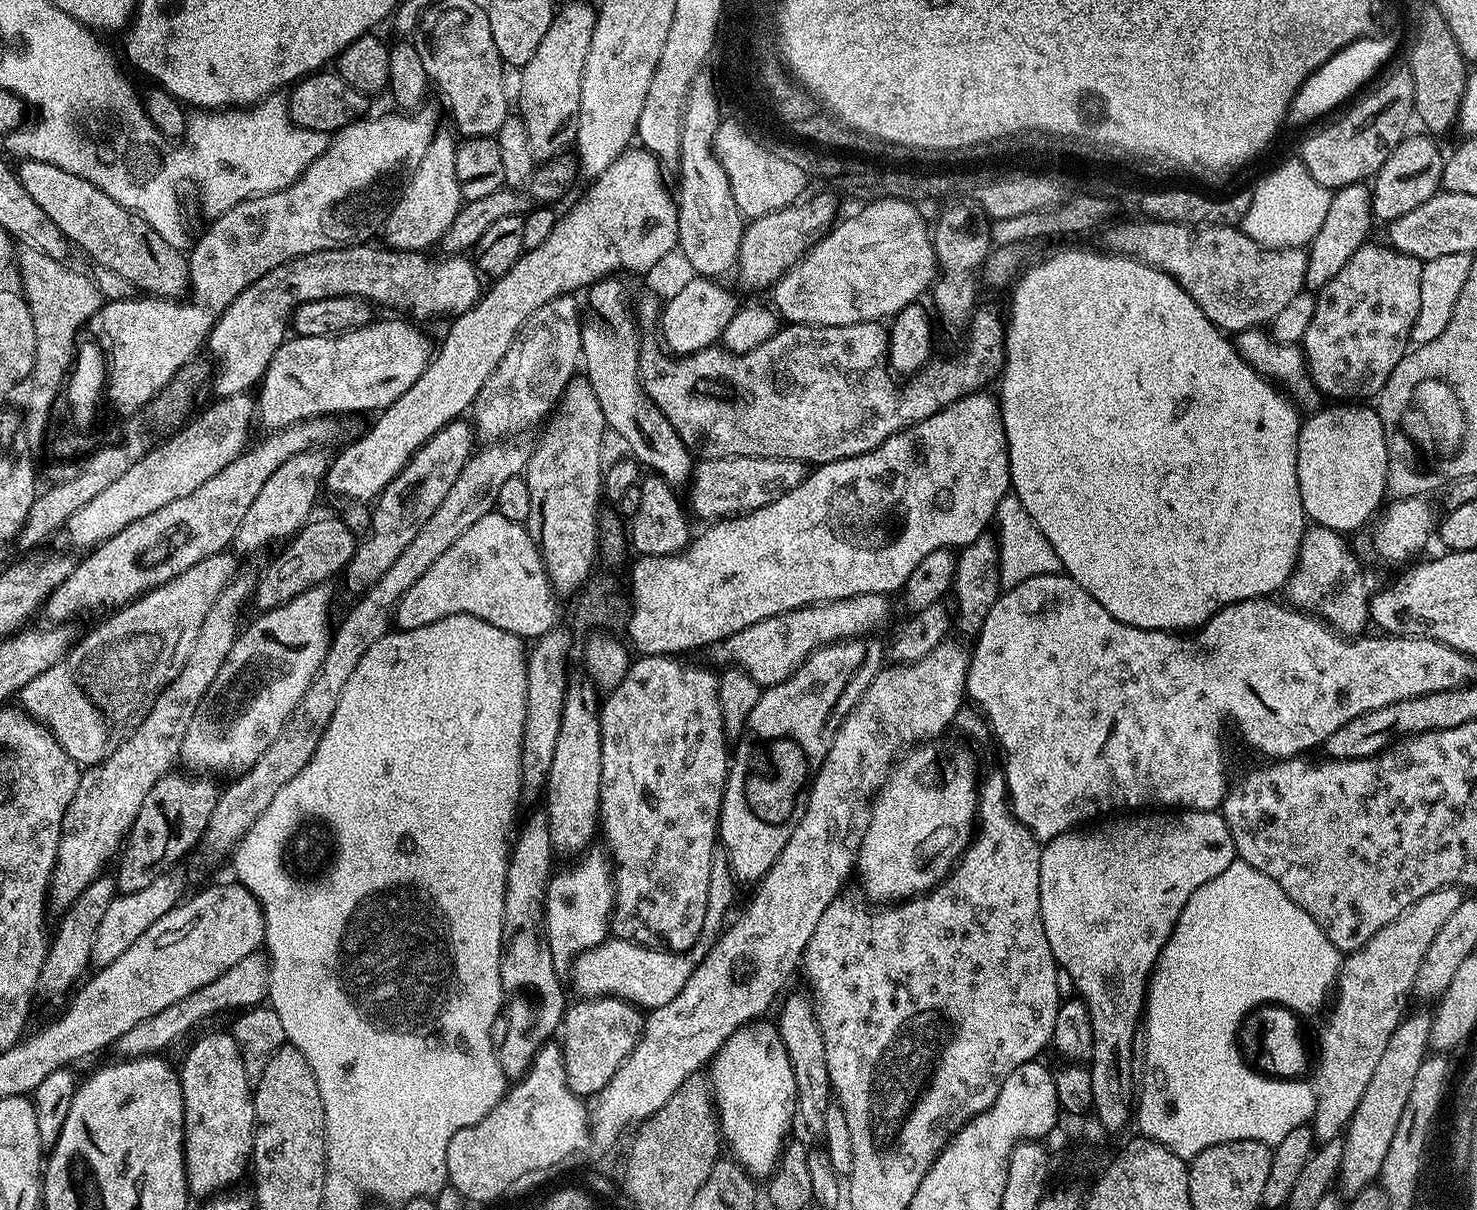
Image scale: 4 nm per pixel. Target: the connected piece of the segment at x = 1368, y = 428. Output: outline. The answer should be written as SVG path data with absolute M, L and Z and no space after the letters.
M1336 406L1340 408L1332 408L1324 410L1314 415L1308 422L1307 420L1301 425L1299 438L1296 440L1296 453L1298 454L1298 484L1300 494L1300 505L1303 513L1310 516L1313 523L1319 527L1333 529L1341 534L1348 534L1348 531L1360 527L1373 512L1378 496L1384 491L1386 486L1386 470L1384 461L1387 455L1384 444L1384 433L1380 428L1380 417L1373 410L1368 408L1364 410L1362 406Z

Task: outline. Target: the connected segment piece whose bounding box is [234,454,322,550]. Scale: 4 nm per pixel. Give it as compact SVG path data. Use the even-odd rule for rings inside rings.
M311 455L291 456L258 490L258 498L250 502L250 510L242 517L242 526L238 526L235 547L252 550L260 548L268 539L276 539L278 536L291 537L300 531L302 525L313 515L312 503L316 500L316 475L321 475L322 464L311 460Z

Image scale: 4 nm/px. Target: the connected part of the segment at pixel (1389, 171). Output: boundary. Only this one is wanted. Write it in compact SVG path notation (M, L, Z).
M1405 135L1399 146L1388 155L1386 162L1382 162L1371 181L1372 215L1377 221L1391 222L1402 218L1402 214L1410 214L1414 206L1422 206L1422 202L1441 191L1445 153L1440 153L1440 148L1436 145L1439 143L1431 135L1412 135Z

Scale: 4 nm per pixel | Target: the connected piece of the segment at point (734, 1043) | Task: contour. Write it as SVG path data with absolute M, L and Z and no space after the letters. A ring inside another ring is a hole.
M744 1026L732 1033L731 1036L725 1040L722 1047L716 1051L716 1055L710 1061L710 1068L712 1067L712 1084L710 1083L710 1096L714 1101L714 1112L718 1117L718 1132L724 1140L728 1143L728 1148L732 1151L731 1159L736 1162L747 1173L749 1177L764 1176L768 1178L775 1173L778 1167L778 1161L781 1159L782 1153L786 1148L786 1141L789 1139L788 1131L792 1128L792 1119L795 1121L798 1116L798 1105L796 1102L796 1078L795 1072L792 1069L792 1062L788 1057L788 1051L784 1049L784 1043L780 1041L780 1033L775 1027L772 1028L752 1028L756 1026Z

